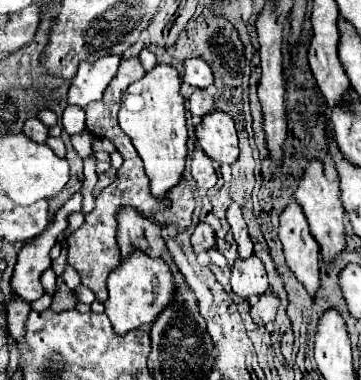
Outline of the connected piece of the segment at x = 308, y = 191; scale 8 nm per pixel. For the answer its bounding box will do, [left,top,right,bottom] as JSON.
[295,160,345,264]

